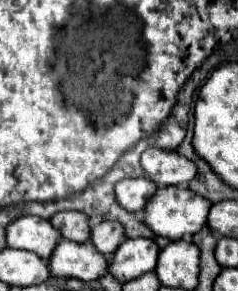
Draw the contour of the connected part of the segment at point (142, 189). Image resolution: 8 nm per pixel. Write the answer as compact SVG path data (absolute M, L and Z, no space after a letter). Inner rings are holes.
M147 177L139 179L123 179L117 183L115 193L117 201L127 209L127 211L141 211L145 209L147 201L155 195L159 187L153 185L153 181L147 181Z

